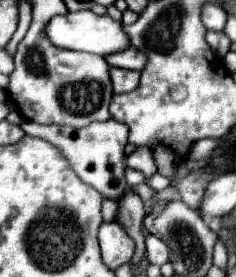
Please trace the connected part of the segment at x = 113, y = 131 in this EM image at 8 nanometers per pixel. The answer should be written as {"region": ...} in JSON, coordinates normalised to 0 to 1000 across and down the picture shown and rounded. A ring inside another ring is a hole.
{"region":[[[496,433],[453,440],[394,440],[360,462],[292,462],[292,455],[174,455],[140,440],[89,440],[89,462],[123,491],[191,498],[225,527],[242,527],[267,563],[292,578],[292,599],[326,621],[326,635],[419,686],[445,715],[496,722],[496,700],[530,700],[547,686],[530,657],[530,520],[538,520],[538,455]]]}

